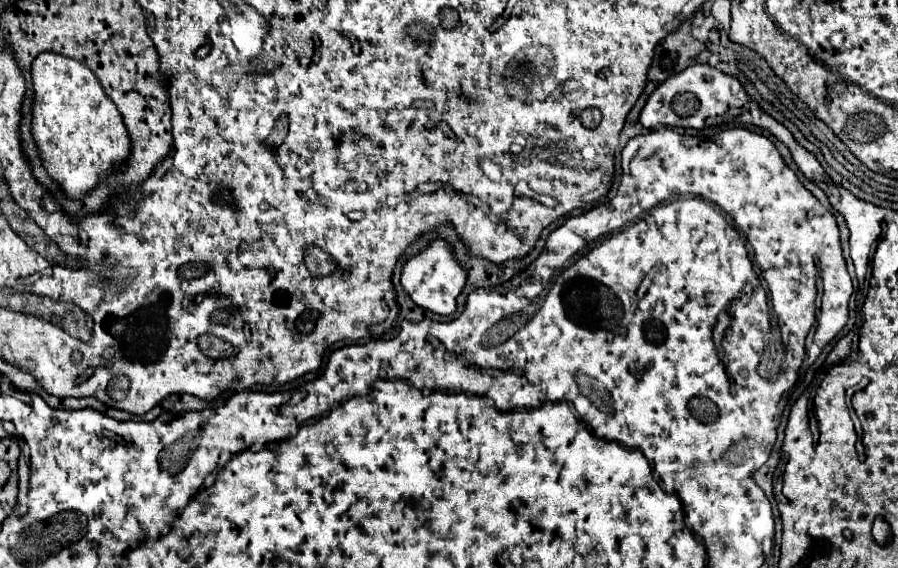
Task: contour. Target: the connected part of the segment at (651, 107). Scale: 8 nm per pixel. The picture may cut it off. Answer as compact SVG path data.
M691 65L691 69L685 69L669 79L665 79L647 99L643 111L641 111L641 125L647 129L659 129L659 127L693 127L703 129L705 121L715 115L723 115L729 107L743 107L749 103L749 97L743 89L743 85L721 71L717 71L711 65Z

